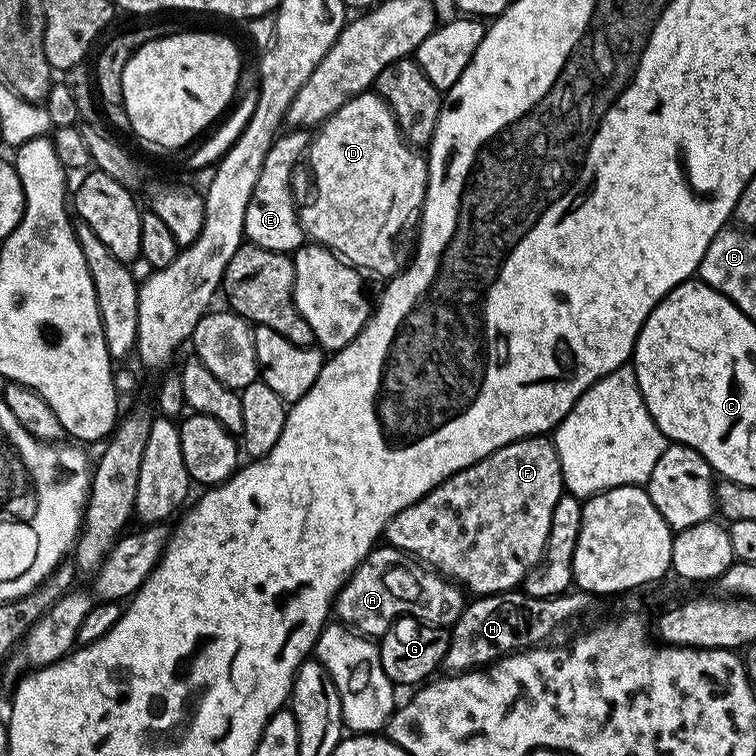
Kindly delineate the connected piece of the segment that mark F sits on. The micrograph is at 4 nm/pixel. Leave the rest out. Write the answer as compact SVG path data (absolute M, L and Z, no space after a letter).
M547 435L528 436L494 450L494 454L446 478L446 482L430 490L418 502L406 506L406 510L393 516L385 526L383 539L433 572L459 584L473 597L510 592L523 585L530 569L542 558L554 505L565 492L555 443Z

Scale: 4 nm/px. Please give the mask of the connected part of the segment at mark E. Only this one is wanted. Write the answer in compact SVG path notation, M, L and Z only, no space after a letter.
M288 130L276 137L262 164L262 172L246 206L244 239L249 244L275 252L293 253L305 243L304 227L300 224L298 203L292 197L292 167L308 151L310 136L304 130Z

